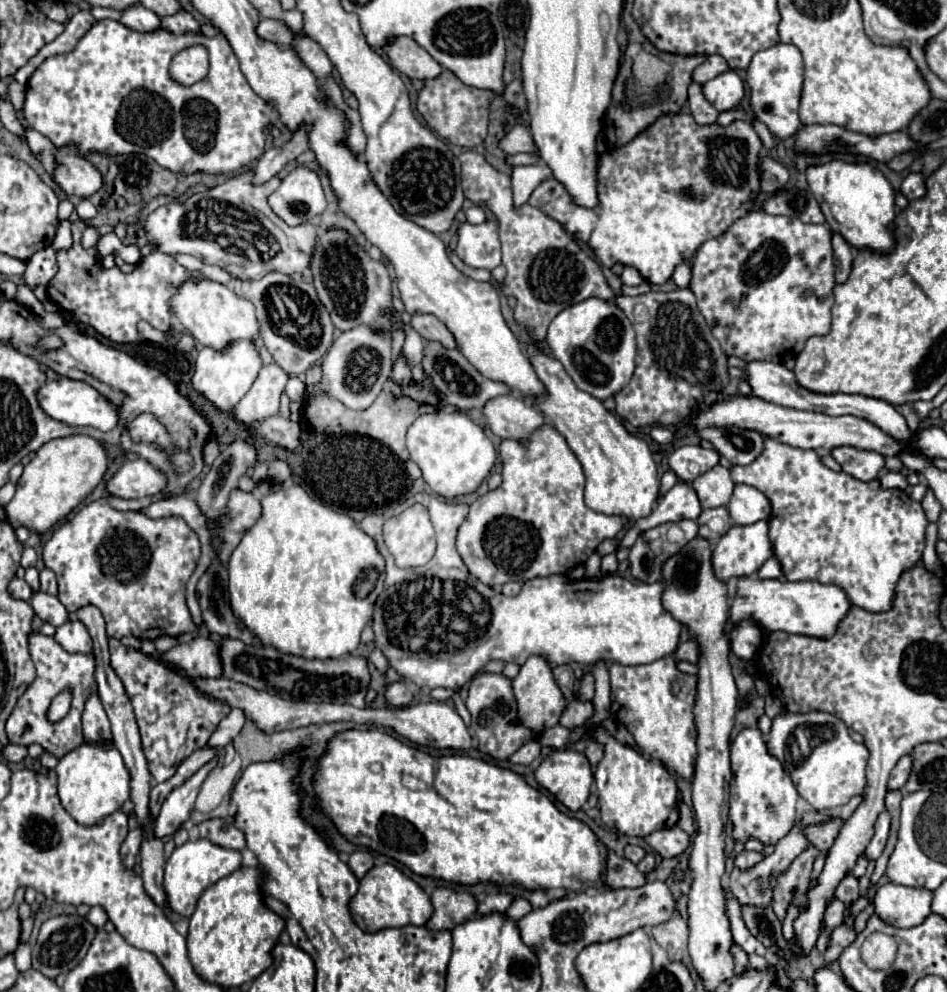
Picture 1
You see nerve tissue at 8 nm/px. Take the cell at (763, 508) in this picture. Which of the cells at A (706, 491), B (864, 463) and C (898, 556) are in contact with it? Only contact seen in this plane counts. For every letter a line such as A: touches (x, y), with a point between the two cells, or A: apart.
A: touches (732, 495)
B: apart
C: touches (762, 493)

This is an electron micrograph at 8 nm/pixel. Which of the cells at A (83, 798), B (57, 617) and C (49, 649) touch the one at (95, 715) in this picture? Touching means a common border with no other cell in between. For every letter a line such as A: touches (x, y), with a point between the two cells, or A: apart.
A: touches (97, 741)
B: apart
C: touches (81, 716)

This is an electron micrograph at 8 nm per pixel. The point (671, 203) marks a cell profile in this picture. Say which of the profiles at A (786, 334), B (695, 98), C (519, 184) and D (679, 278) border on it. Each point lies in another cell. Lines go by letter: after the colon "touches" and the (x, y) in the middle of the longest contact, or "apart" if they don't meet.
A: touches (719, 234)
B: touches (708, 124)
C: touches (536, 187)
D: touches (676, 266)

